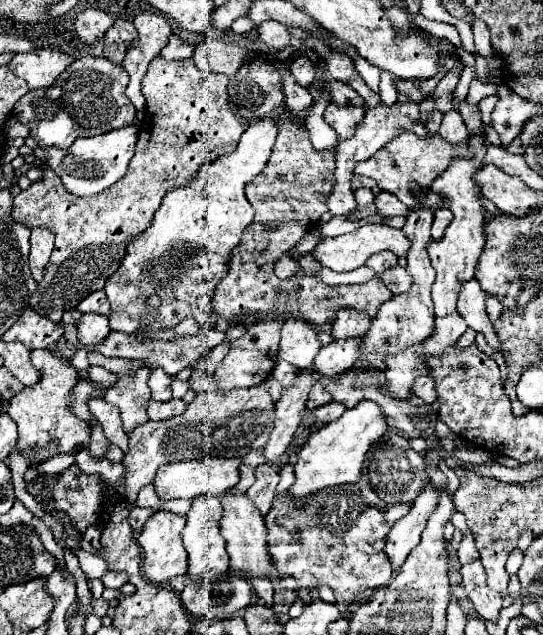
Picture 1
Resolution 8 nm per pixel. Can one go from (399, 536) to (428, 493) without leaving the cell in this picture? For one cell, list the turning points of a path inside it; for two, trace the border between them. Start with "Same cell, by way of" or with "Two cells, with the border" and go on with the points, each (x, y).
Same cell, by way of (414, 514)

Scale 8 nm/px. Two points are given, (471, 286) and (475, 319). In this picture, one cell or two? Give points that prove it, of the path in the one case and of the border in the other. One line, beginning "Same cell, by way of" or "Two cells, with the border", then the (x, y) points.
Same cell, by way of (471, 303)

